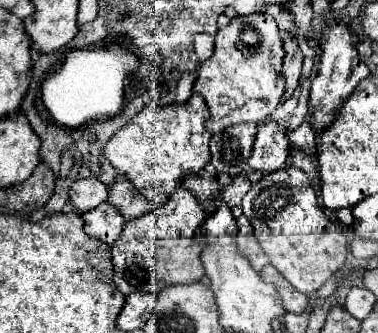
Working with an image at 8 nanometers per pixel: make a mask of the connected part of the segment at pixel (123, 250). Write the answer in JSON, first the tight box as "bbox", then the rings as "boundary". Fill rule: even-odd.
{"bbox":[111,188,207,294],"boundary":[[[177,188],[165,204],[155,208],[153,212],[127,220],[123,226],[121,236],[111,248],[115,276],[113,282],[121,294],[133,292],[149,292],[157,294],[161,286],[171,284],[193,284],[205,272],[199,260],[203,244],[197,244],[193,238],[201,228],[201,222],[207,218],[203,208],[197,204],[195,196],[185,190]],[[175,238],[175,240],[161,240]]]}

